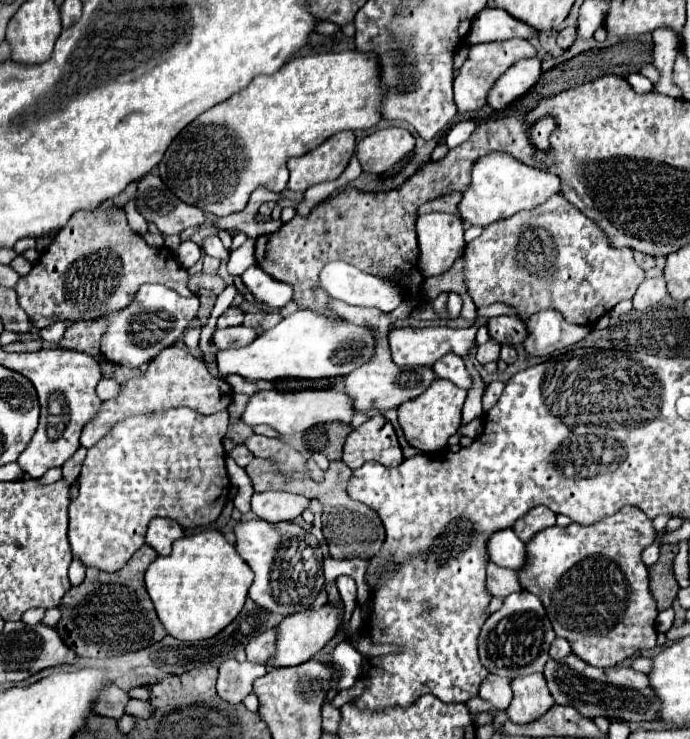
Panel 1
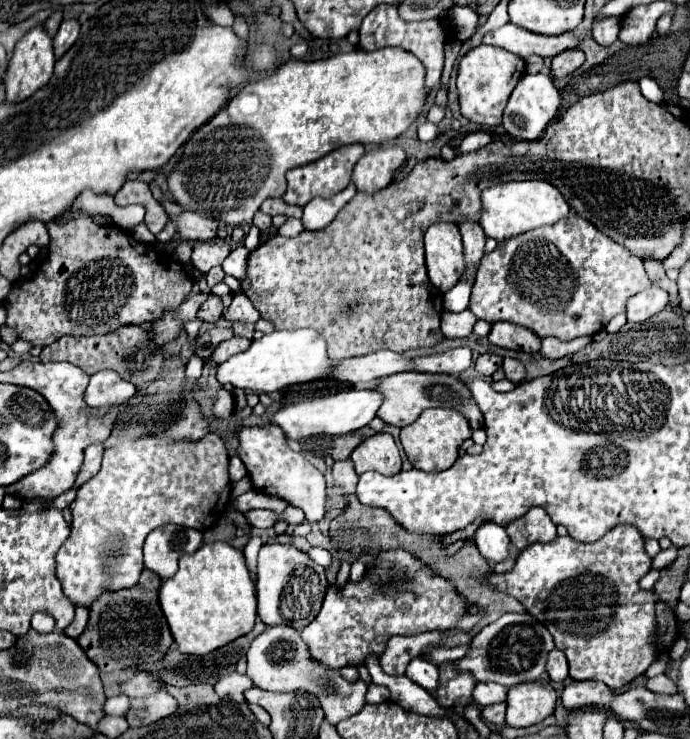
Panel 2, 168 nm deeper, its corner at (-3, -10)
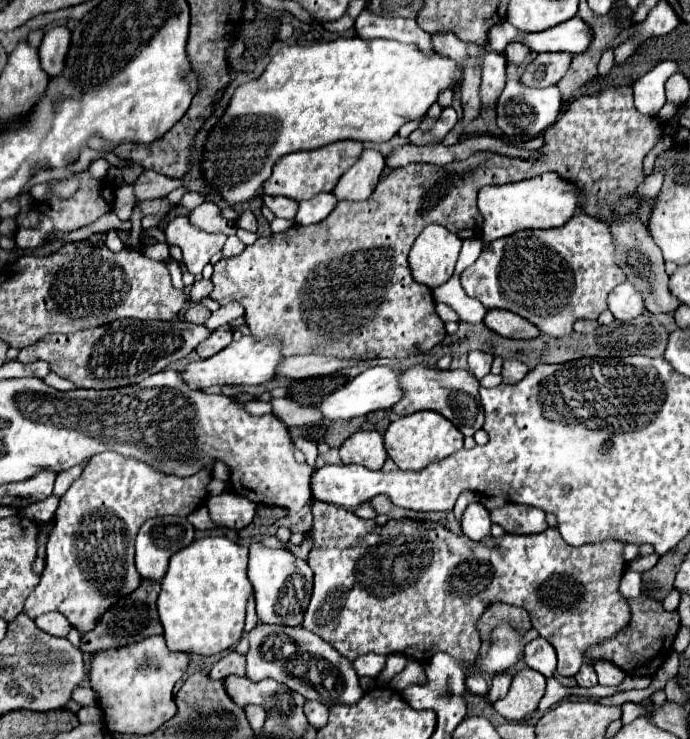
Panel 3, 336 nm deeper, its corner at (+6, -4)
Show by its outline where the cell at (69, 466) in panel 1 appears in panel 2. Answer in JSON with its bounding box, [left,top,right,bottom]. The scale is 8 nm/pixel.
[49,489,75,511]

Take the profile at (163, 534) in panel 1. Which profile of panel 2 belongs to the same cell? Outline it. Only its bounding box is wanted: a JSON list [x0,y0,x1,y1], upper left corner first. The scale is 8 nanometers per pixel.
[143,525,203,581]

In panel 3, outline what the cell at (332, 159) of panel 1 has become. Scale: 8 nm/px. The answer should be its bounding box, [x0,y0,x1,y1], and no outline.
[264,141,362,201]

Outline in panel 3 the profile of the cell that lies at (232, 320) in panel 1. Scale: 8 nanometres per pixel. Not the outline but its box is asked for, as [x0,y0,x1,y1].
[18,319,210,389]

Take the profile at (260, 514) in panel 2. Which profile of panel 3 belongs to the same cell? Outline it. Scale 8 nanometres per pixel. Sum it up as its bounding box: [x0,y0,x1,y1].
[206,493,256,529]

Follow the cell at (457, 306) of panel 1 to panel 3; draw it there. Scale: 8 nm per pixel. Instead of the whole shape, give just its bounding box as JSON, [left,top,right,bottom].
[456,239,482,275]

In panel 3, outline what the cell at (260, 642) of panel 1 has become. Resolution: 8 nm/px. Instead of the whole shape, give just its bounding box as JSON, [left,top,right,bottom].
[246,623,364,707]

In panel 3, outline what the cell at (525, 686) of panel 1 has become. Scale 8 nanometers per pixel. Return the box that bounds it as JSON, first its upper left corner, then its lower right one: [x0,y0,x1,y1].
[494,669,544,721]

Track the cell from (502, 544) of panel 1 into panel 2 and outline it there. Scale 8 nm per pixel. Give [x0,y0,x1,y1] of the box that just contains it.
[473,523,511,563]

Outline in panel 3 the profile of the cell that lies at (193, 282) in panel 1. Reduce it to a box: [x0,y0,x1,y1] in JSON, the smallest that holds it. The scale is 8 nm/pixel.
[184,303,210,325]

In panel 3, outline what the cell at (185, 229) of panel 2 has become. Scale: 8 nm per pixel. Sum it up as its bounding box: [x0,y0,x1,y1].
[188,203,236,235]

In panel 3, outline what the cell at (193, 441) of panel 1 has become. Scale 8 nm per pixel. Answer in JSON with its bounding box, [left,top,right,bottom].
[24,451,212,633]

